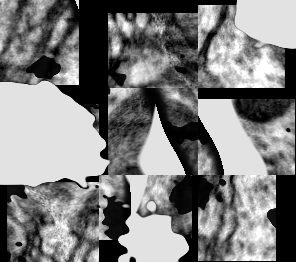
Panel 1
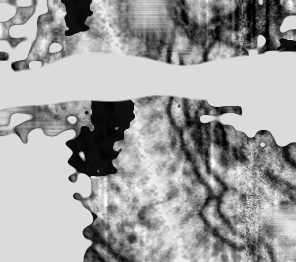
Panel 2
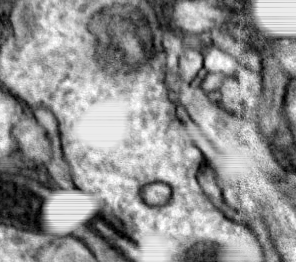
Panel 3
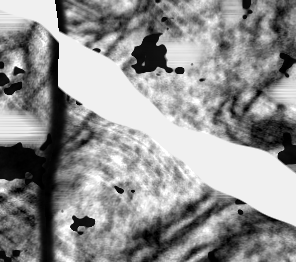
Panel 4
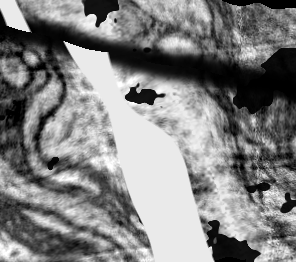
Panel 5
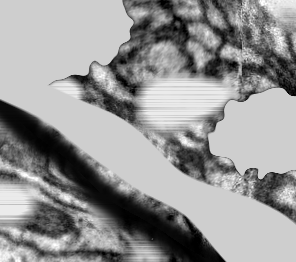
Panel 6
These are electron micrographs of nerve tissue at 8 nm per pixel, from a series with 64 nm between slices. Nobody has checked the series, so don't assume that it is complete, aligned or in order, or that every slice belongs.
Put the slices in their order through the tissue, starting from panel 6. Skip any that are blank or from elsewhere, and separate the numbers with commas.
6, 5, 4, 3, 2, 1

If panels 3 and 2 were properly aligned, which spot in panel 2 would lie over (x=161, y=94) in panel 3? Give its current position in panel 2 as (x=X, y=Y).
(x=166, y=124)

